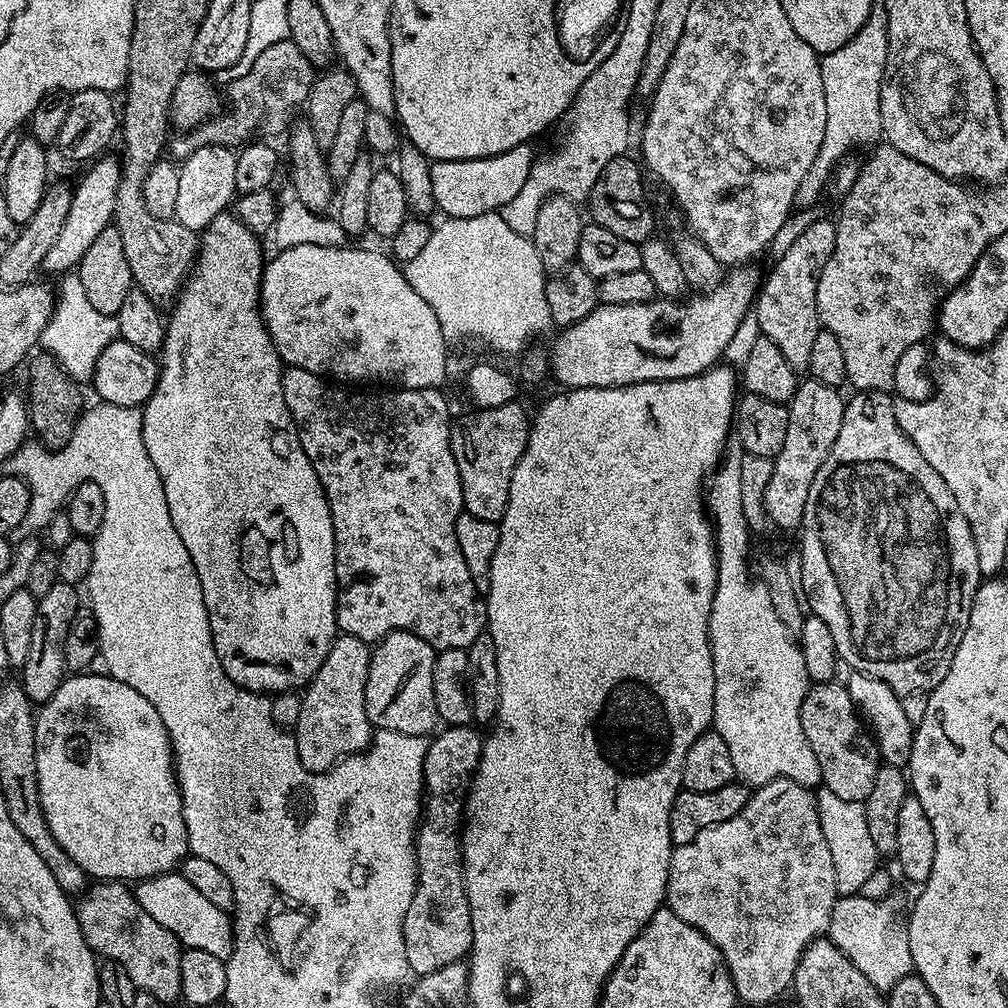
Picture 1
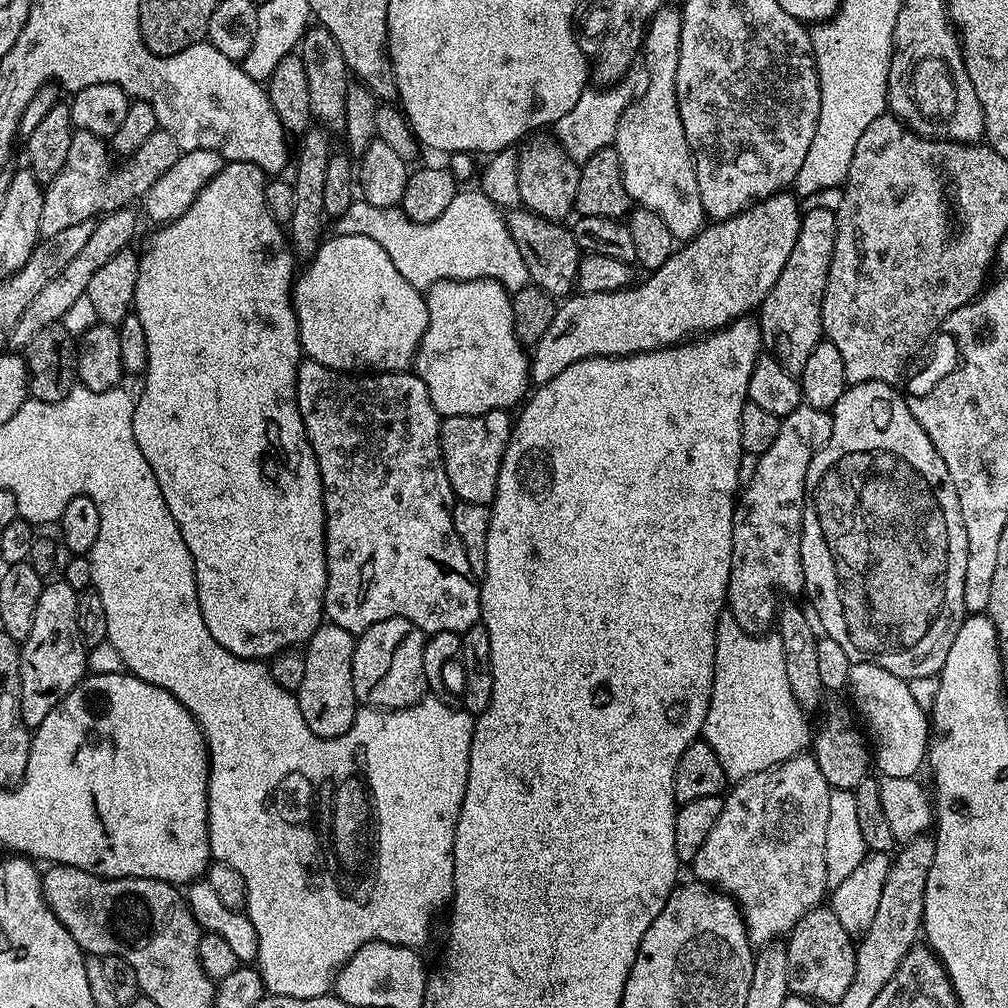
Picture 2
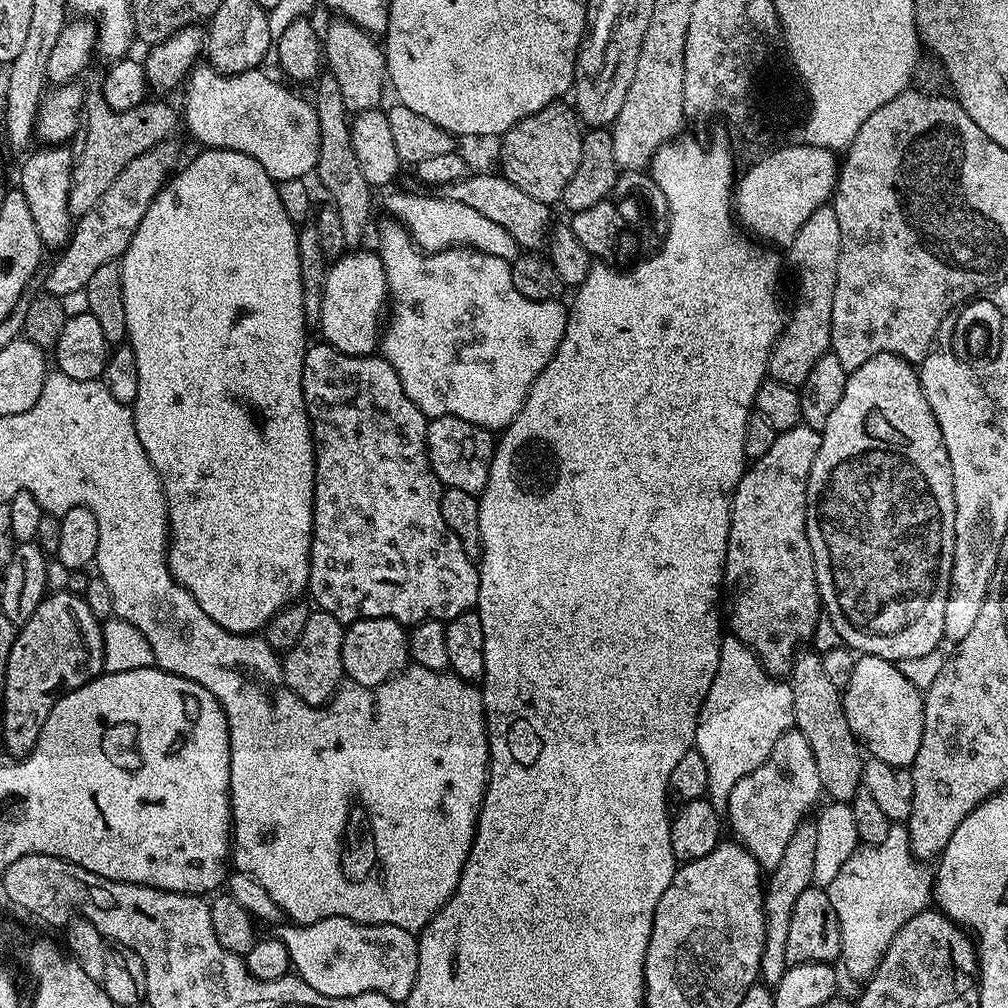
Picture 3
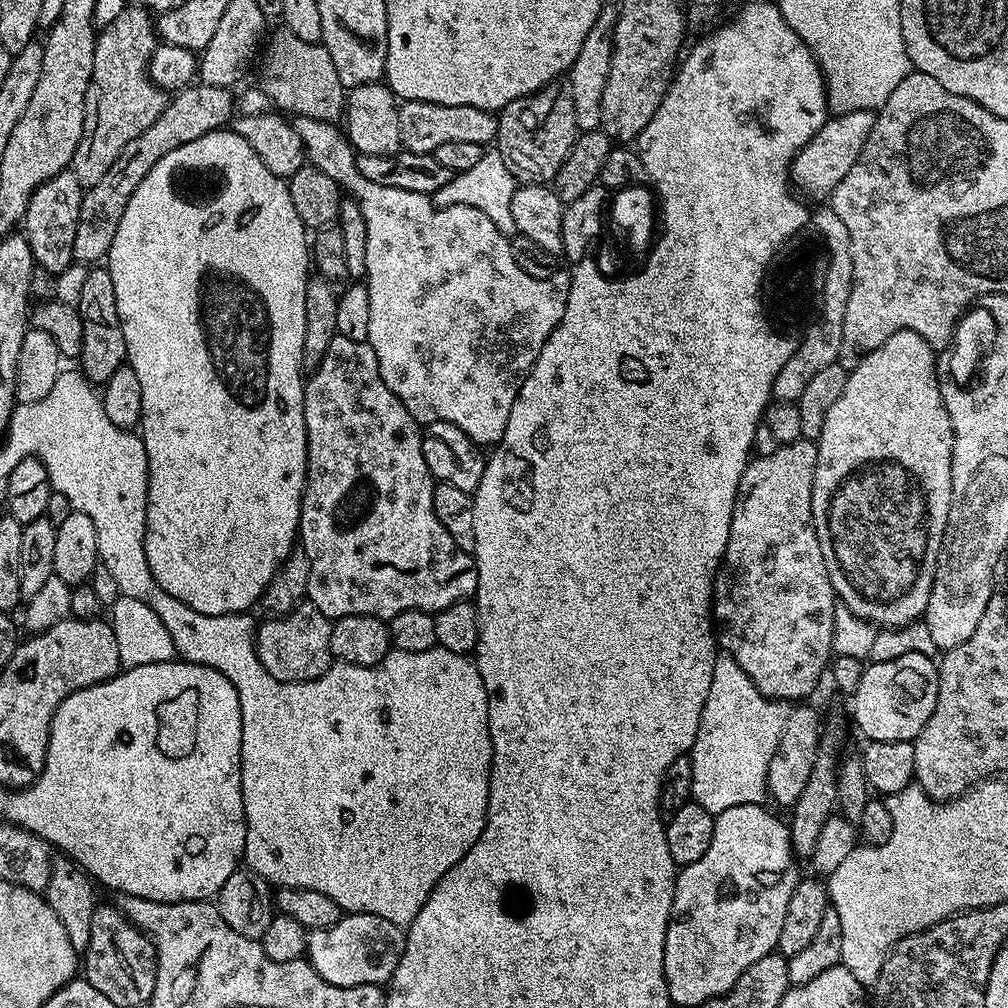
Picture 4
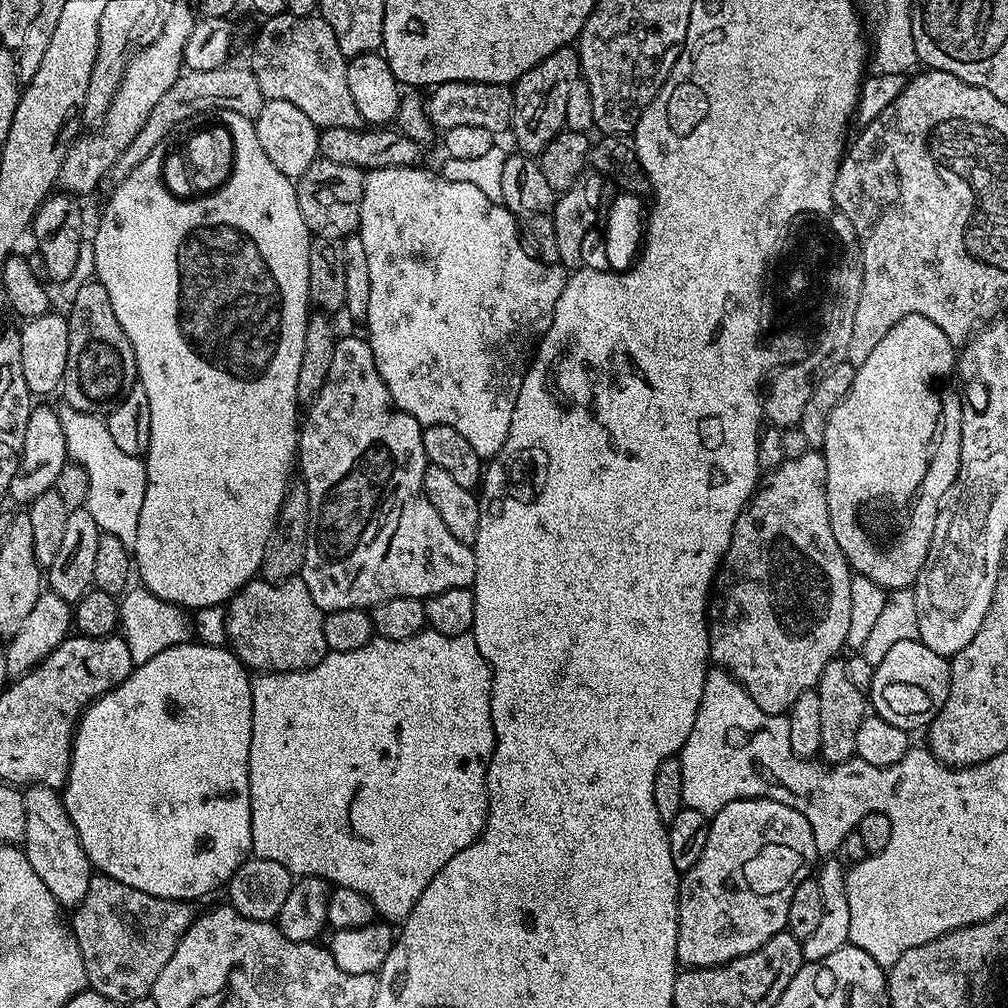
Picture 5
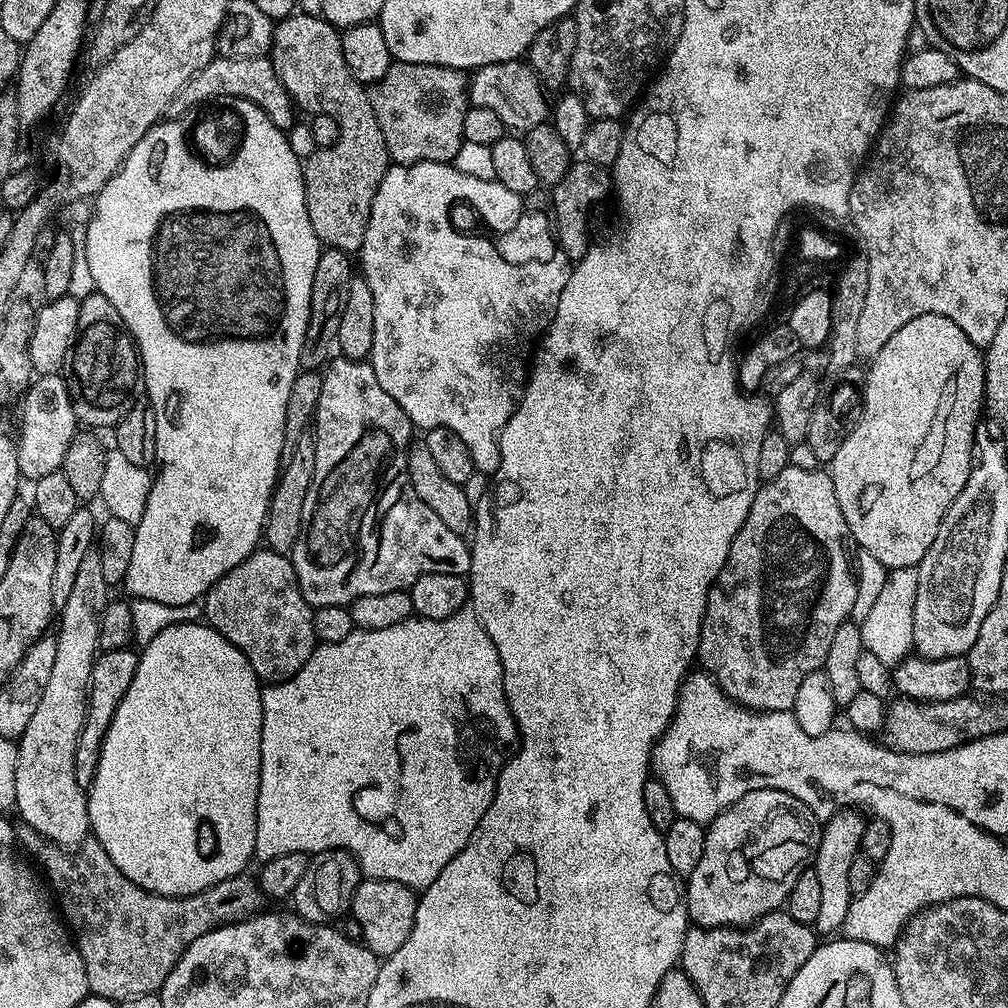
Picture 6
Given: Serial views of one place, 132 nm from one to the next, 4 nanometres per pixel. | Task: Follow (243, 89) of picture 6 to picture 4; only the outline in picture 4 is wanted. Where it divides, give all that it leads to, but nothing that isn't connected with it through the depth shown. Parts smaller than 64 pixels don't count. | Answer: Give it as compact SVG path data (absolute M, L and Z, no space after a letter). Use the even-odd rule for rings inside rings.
M197 83L195 86L181 88L169 99L168 105L158 114L154 126L146 126L122 154L110 166L106 174L82 198L78 230L74 230L73 261L85 266L95 265L108 255L114 242L114 233L118 230L118 222L122 222L122 210L126 202L130 202L130 194L138 190L138 182L150 174L150 169L162 154L170 154L170 150L178 150L178 146L186 146L186 142L194 142L194 138L202 138L204 132L223 129L233 119L234 96L228 88Z

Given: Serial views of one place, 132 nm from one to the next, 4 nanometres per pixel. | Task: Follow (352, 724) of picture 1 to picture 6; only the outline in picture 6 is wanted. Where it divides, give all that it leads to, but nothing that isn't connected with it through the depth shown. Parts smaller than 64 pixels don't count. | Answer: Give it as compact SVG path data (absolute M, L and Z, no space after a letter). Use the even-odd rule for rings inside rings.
M253 552L219 580L202 603L207 623L245 652L257 676L269 685L298 674L318 646L312 621L314 609L306 602L291 559L285 553Z

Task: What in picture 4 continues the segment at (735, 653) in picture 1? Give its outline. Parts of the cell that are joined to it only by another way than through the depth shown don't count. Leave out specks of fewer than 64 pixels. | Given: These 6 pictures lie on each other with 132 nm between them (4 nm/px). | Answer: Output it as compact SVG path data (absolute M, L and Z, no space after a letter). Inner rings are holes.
M727 654L717 655L714 662L714 679L710 682L710 694L706 694L706 706L702 706L702 718L698 722L698 734L691 750L694 782L692 800L702 810L710 813L730 810L730 806L759 804L768 796L768 763L778 755L782 734L782 704L778 700L767 700L746 678L746 670Z

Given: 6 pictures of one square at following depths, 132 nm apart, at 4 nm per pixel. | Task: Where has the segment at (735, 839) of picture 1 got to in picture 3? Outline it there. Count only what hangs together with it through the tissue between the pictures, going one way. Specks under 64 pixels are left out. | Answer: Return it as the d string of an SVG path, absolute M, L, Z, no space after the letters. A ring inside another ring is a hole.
M785 730L777 735L768 760L750 770L730 792L726 824L732 827L736 835L733 837L743 841L745 851L751 852L761 869L771 870L782 862L782 854L790 838L794 838L794 830L809 819L808 811L819 796L822 796L822 789L810 742L806 742L800 732Z

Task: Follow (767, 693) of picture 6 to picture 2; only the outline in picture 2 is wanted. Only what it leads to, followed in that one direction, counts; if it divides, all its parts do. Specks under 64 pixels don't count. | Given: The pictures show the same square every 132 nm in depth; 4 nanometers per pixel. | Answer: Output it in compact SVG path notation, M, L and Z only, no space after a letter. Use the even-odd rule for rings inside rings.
M801 403L798 410L782 417L778 426L778 438L759 456L757 470L748 484L743 485L736 501L732 523L732 561L728 579L727 611L736 619L738 626L751 636L767 633L773 627L778 611L776 592L803 593L802 574L802 526L804 525L804 487L810 462L816 452L830 438L832 418L828 412Z

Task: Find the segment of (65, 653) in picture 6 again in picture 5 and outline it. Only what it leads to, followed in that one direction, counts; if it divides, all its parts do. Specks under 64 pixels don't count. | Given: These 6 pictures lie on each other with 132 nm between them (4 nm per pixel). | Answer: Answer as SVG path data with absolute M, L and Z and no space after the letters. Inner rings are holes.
M33 784L23 789L24 809L26 810L26 830L22 847L30 866L38 873L38 878L46 882L46 890L54 894L61 909L72 910L86 898L86 890L90 890L90 882L94 875L86 850L82 850L78 830L74 830L74 822L64 809L61 793L45 784Z

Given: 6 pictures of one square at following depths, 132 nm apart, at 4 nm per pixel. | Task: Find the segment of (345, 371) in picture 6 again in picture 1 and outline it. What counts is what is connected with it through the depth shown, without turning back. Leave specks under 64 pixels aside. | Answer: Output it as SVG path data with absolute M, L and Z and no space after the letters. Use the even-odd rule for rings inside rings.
M291 366L284 368L282 394L286 398L286 406L300 435L302 450L306 450L306 458L310 458L310 466L314 466L322 482L322 490L326 494L332 515L336 543L336 626L343 635L358 638L369 646L375 645L391 632L413 632L437 650L446 648L467 650L470 642L474 642L478 634L486 631L486 600L474 586L474 578L470 578L470 570L466 570L466 558L462 558L462 550L458 546L456 537L456 523L461 512L464 511L464 495L458 474L458 462L454 462L452 453L452 424L450 419L448 420L448 400L442 393L440 388L353 390L351 387L341 386L325 378L318 372Z

